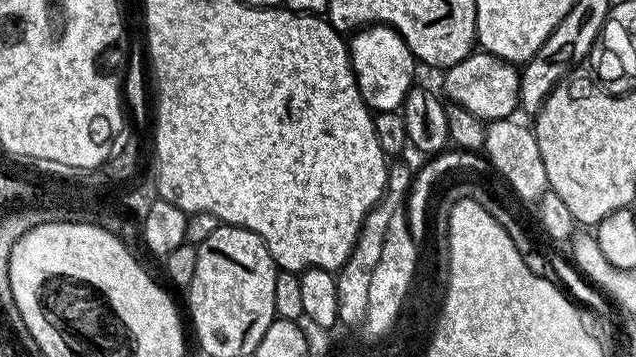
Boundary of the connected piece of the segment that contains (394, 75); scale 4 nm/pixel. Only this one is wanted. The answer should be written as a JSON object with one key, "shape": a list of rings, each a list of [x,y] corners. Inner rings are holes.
{"shape":[[[370,24],[355,33],[348,44],[348,55],[352,57],[352,69],[356,84],[365,104],[373,113],[397,111],[403,105],[406,94],[414,87],[412,75],[418,69],[418,61],[410,46],[386,24]]]}

